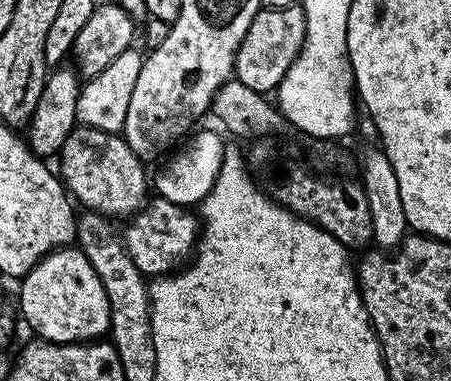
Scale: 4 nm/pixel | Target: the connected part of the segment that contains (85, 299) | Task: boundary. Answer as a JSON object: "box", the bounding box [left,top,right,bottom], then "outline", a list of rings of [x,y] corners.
{"box":[18,245,111,343],"outline":[[[68,245],[45,256],[28,275],[23,276],[18,287],[18,314],[21,319],[23,314],[24,321],[35,330],[38,338],[48,339],[50,343],[86,343],[102,340],[111,330],[109,297],[105,297],[105,285],[101,285],[101,277],[93,273],[89,257],[85,257],[85,253],[74,246]]]}

